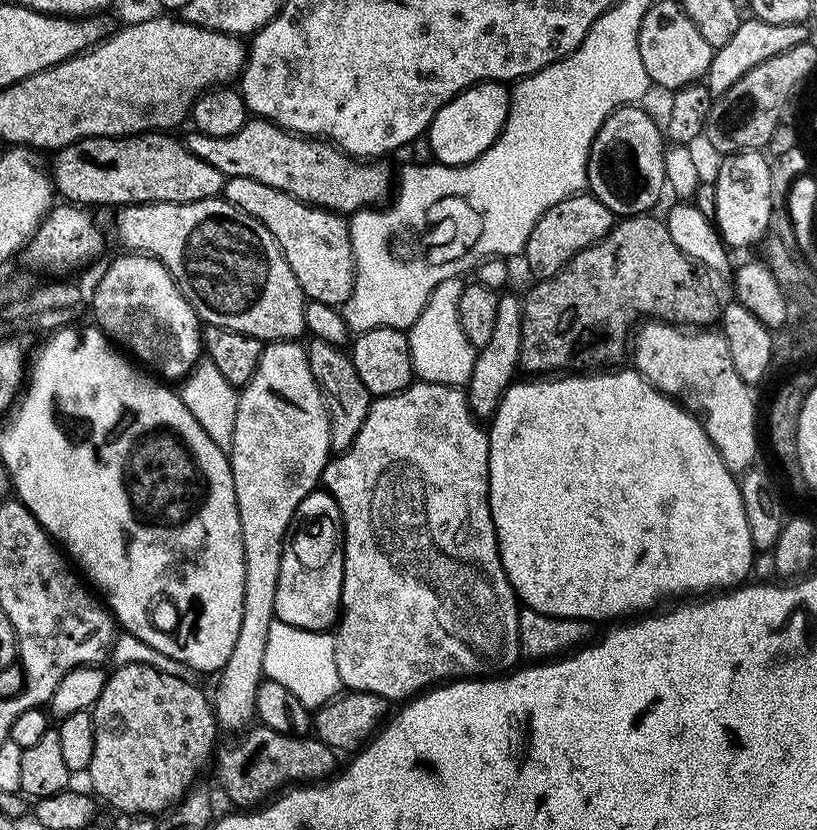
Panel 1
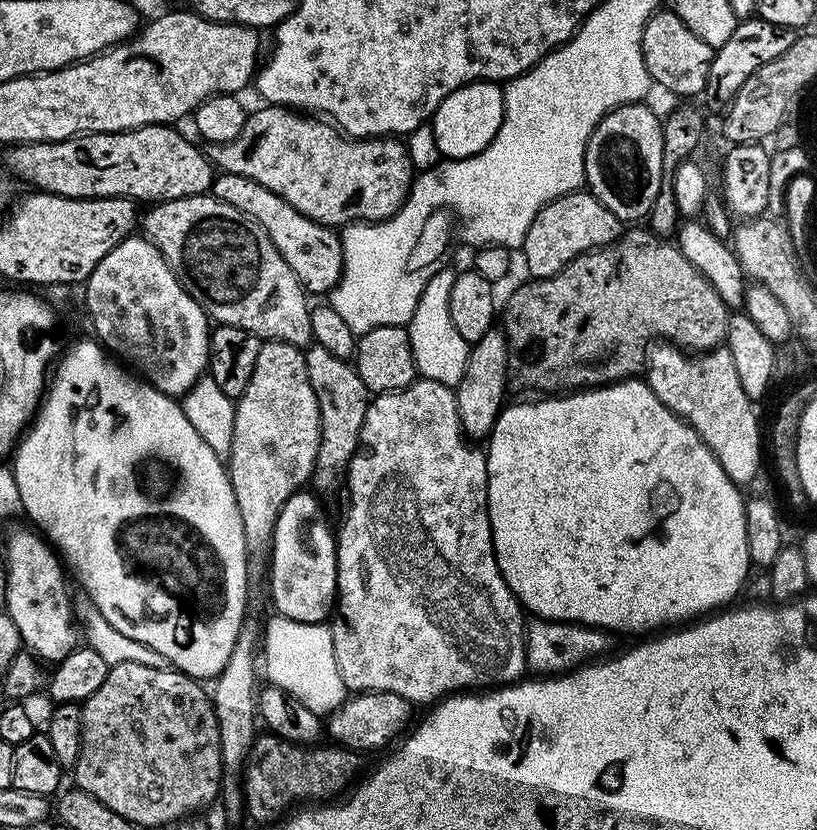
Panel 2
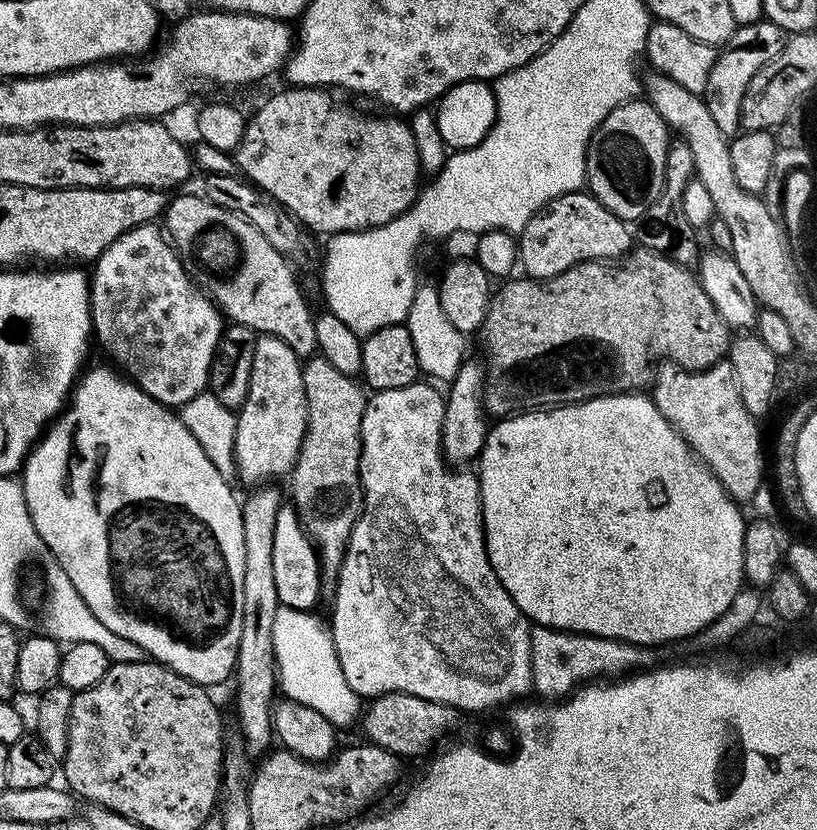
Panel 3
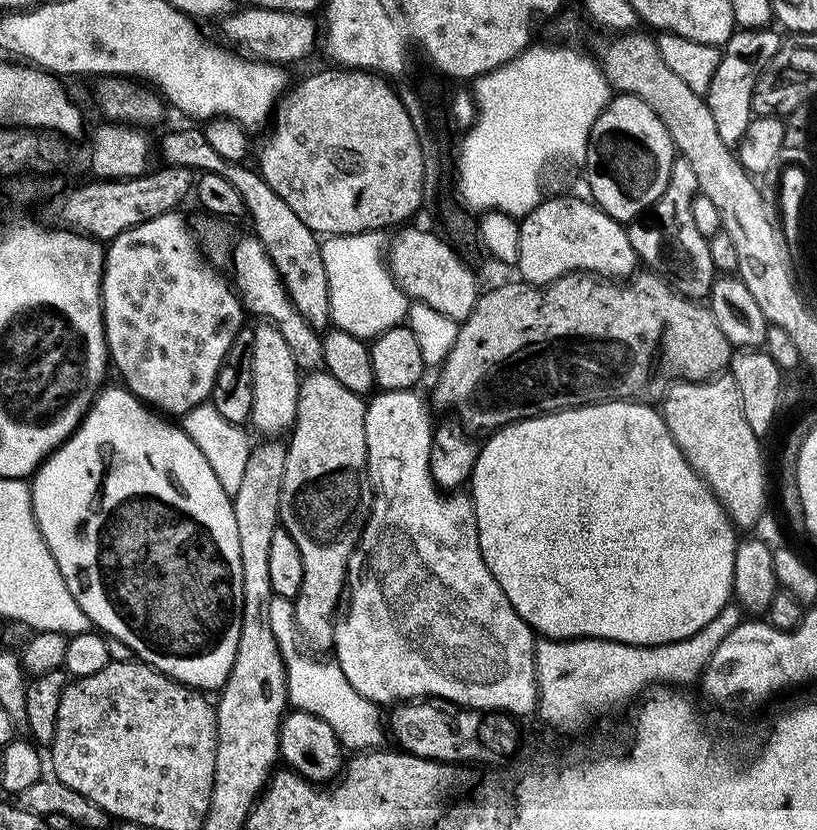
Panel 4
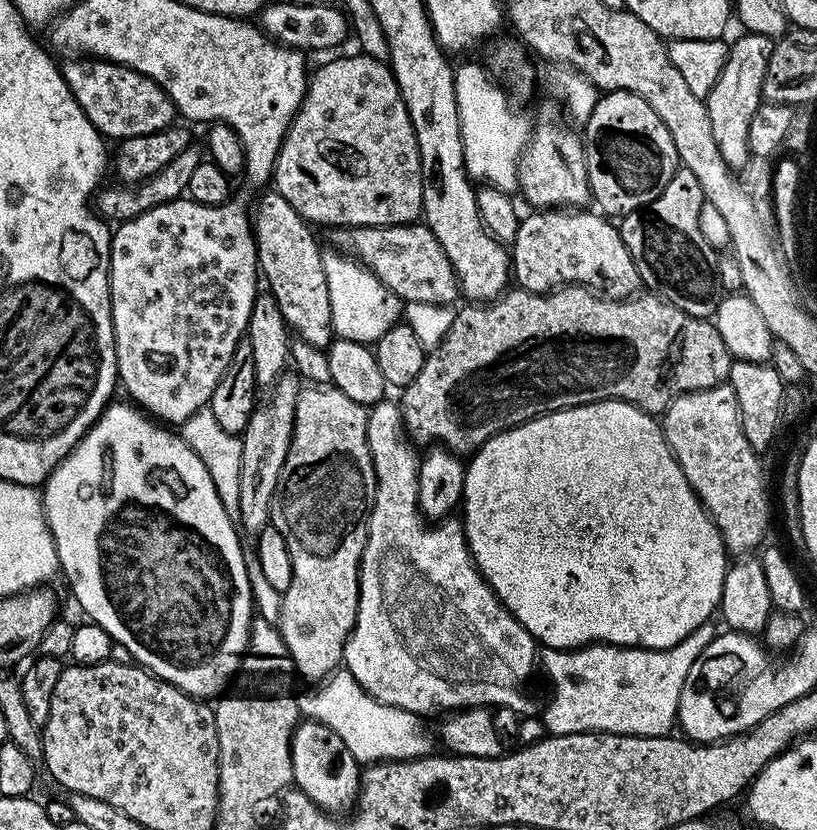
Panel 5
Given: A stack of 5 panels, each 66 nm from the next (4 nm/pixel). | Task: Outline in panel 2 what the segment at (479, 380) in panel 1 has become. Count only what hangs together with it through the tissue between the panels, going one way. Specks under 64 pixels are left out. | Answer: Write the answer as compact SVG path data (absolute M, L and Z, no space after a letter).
M496 326L486 334L482 334L482 338L478 338L478 342L469 347L462 382L454 386L460 430L469 441L480 442L480 439L483 441L492 435L492 428L496 425L496 419L500 417L502 405L505 403L504 392L506 393L508 382L509 355L509 342L503 331Z

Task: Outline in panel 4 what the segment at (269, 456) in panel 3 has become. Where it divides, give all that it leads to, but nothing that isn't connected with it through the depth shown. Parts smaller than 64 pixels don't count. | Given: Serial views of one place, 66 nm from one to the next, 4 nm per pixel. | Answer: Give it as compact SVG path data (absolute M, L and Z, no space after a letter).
M267 322L257 323L254 327L254 342L252 343L252 389L254 390L254 402L252 403L252 415L250 417L251 427L256 427L260 432L272 432L268 434L278 434L274 432L287 433L296 422L296 407L298 406L301 379L301 373L298 371L296 363L294 362L294 354L290 354L290 346L286 346L286 338L282 338L282 334L276 329L274 324Z

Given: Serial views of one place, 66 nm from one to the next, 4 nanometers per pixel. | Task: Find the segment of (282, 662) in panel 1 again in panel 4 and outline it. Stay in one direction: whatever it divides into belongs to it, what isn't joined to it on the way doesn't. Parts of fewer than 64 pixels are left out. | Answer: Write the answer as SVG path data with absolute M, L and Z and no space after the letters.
M273 595L270 602L270 630L274 630L274 638L278 638L278 646L280 652L284 656L284 669L288 675L288 702L293 709L301 712L309 712L318 718L322 718L322 722L326 722L330 726L330 730L334 730L334 734L340 739L340 743L348 750L371 750L381 747L384 736L384 728L380 725L381 709L372 701L362 698L362 694L358 694L358 690L354 690L354 686L350 686L350 682L346 682L346 674L342 674L342 670L331 659L315 660L307 651L299 652L296 649L298 645L298 633L296 630L296 606L295 603L278 595Z

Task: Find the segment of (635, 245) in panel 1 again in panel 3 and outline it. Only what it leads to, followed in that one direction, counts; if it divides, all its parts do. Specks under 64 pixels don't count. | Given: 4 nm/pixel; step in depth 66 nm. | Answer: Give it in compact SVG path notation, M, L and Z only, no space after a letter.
M636 246L611 262L583 260L580 264L562 270L562 274L551 276L545 280L516 279L512 278L501 283L504 285L497 292L495 289L494 295L488 301L484 325L481 326L478 333L478 339L484 343L485 357L483 356L483 359L486 361L484 410L489 417L507 418L521 412L547 410L565 404L583 404L585 400L593 400L599 396L636 394L641 390L651 389L656 378L657 368L667 360L676 364L679 368L686 369L688 372L701 372L710 366L721 363L728 355L728 345L730 343L728 325L724 323L724 319L718 314L714 302L710 302L710 298L703 286L700 285L697 275L685 265L673 260L671 255L655 252L643 246Z

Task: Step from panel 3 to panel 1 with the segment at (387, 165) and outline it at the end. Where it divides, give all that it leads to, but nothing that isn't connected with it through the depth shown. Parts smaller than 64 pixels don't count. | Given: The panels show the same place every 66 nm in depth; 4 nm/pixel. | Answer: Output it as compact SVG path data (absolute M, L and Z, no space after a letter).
M249 118L242 126L242 130L229 136L211 136L195 130L189 132L188 138L186 137L188 149L198 158L202 158L202 162L210 162L210 166L222 170L224 177L254 178L258 182L266 182L266 186L274 186L274 190L282 190L298 198L304 204L312 204L316 208L329 208L331 212L351 214L360 211L361 208L379 205L383 201L380 199L384 195L389 195L394 184L394 172L391 172L384 162L365 162L353 158L323 138L297 136L296 133L279 128L277 124L271 124L268 120Z

